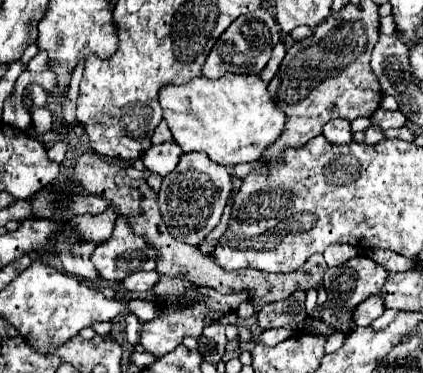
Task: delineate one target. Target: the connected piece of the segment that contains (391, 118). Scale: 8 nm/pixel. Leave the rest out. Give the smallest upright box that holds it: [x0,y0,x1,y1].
[372,107,406,131]

